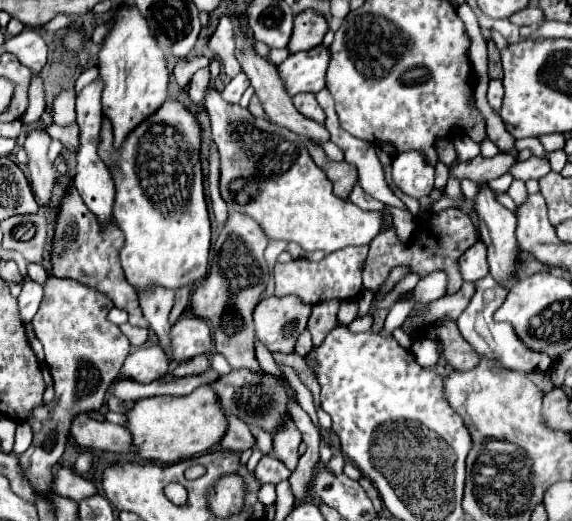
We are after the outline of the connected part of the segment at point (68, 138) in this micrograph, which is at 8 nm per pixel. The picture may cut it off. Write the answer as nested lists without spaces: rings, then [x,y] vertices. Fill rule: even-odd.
[[[73,122],[71,126],[57,126],[57,124],[43,124],[43,128],[47,130],[47,134],[51,136],[51,138],[57,138],[57,140],[61,140],[65,146],[67,146],[67,150],[71,150],[71,152],[75,152],[77,150],[77,136],[79,136],[79,128],[77,128],[77,124]]]

